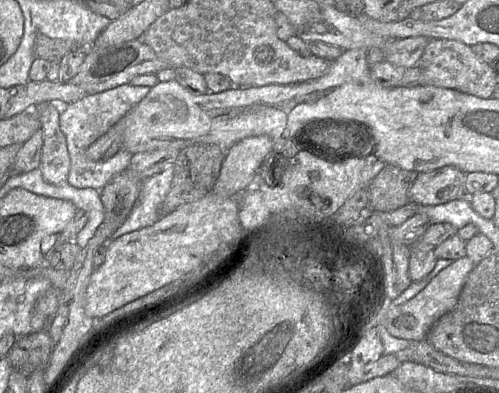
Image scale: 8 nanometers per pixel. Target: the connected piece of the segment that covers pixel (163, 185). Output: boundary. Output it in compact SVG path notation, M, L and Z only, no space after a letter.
M175 163L168 164L159 174L144 180L129 217L110 237L110 240L155 224L160 218L160 207L169 193L174 179Z

